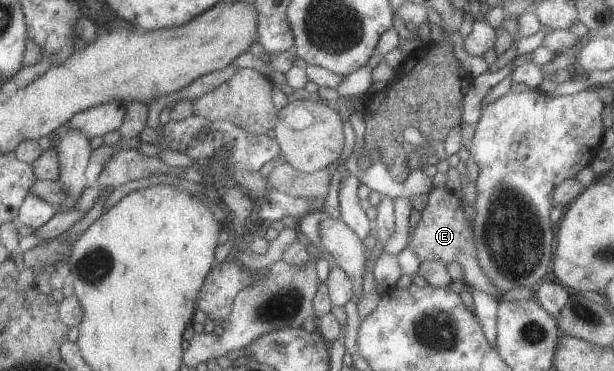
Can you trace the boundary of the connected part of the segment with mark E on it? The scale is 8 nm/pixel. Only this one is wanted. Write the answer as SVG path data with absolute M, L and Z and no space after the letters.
M444 187L430 189L427 194L426 206L420 211L419 223L410 233L408 244L421 261L438 259L445 265L456 262L461 267L463 280L467 285L492 296L499 295L500 293L493 287L493 283L490 282L477 263L473 241L473 222L471 221L469 224L466 222L464 210L460 205L458 198L454 196L452 191Z

